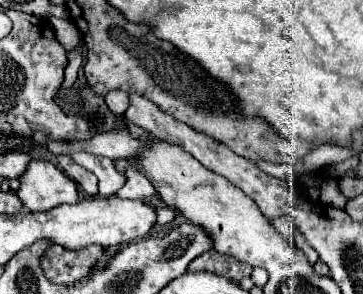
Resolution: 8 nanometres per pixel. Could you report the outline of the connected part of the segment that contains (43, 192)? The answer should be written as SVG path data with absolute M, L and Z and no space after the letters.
M46 160L30 162L28 170L20 176L20 190L16 194L32 212L78 202L78 186L74 180Z

